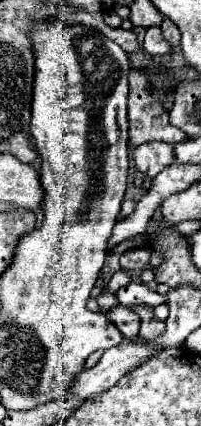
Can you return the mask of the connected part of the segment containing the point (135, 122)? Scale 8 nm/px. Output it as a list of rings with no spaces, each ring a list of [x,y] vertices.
[[[131,69],[129,73],[129,149],[135,149],[147,141],[165,141],[179,143],[185,135],[169,123],[169,111],[163,107],[165,99],[175,91],[175,85],[167,85],[165,73],[141,73],[139,69]]]

